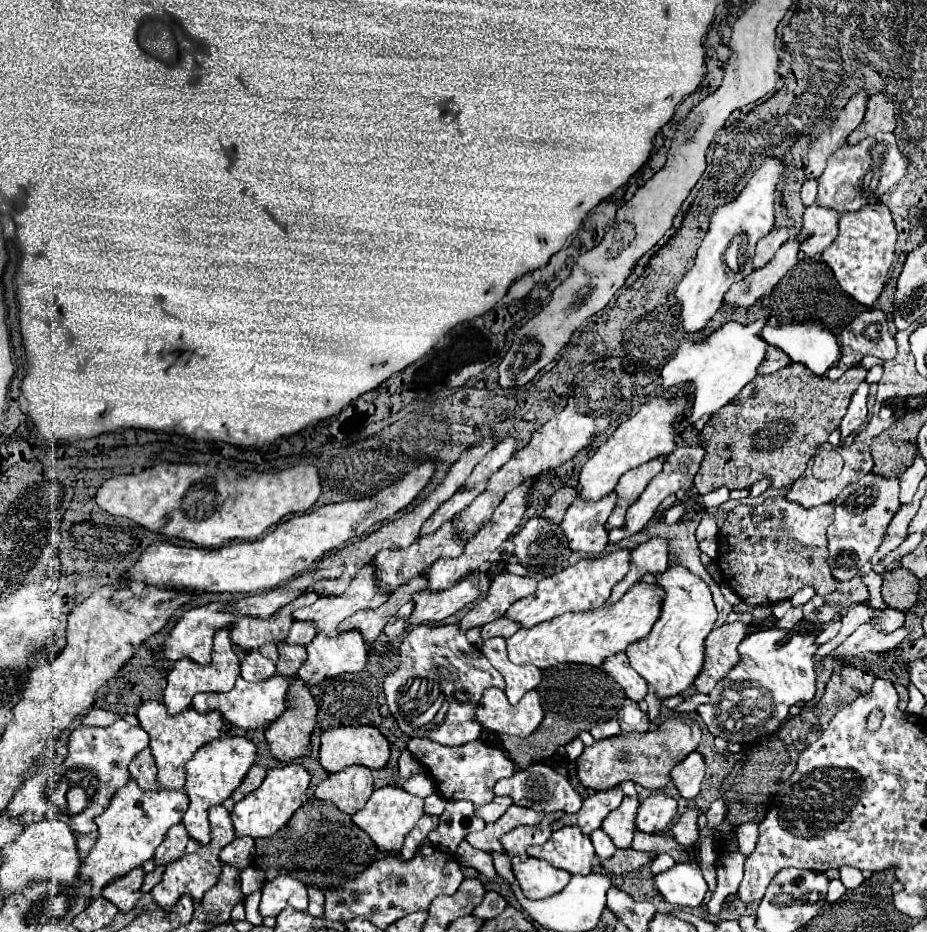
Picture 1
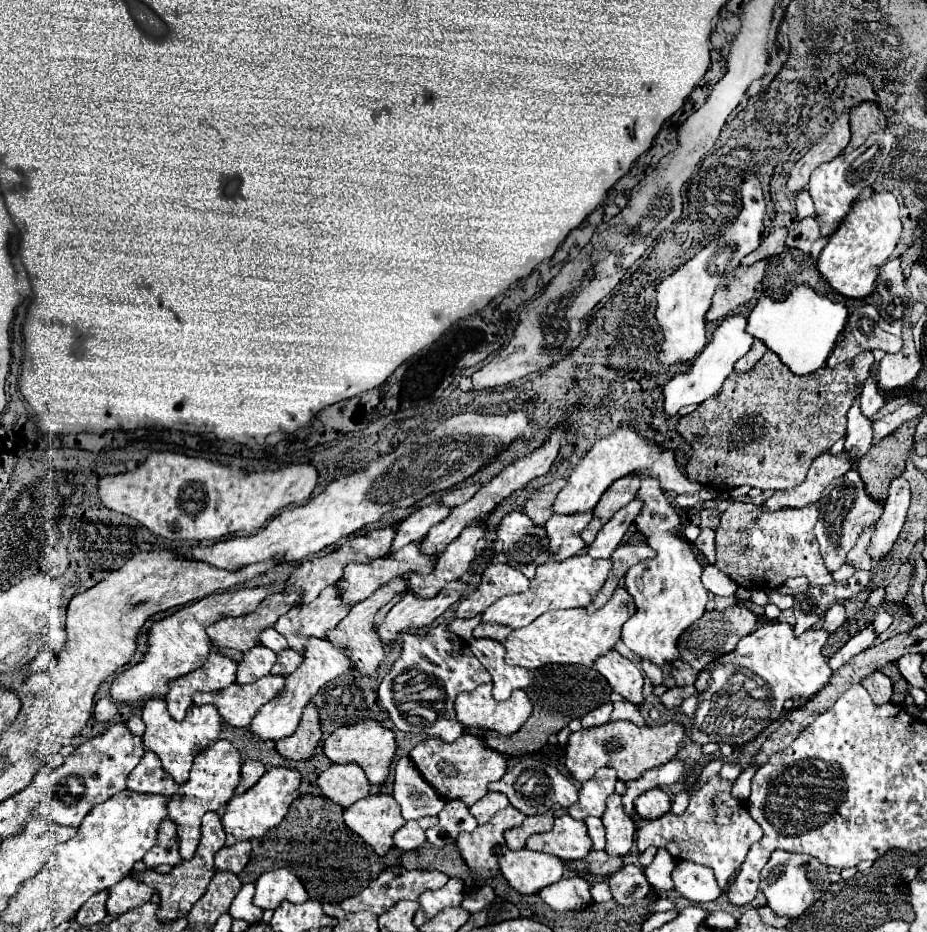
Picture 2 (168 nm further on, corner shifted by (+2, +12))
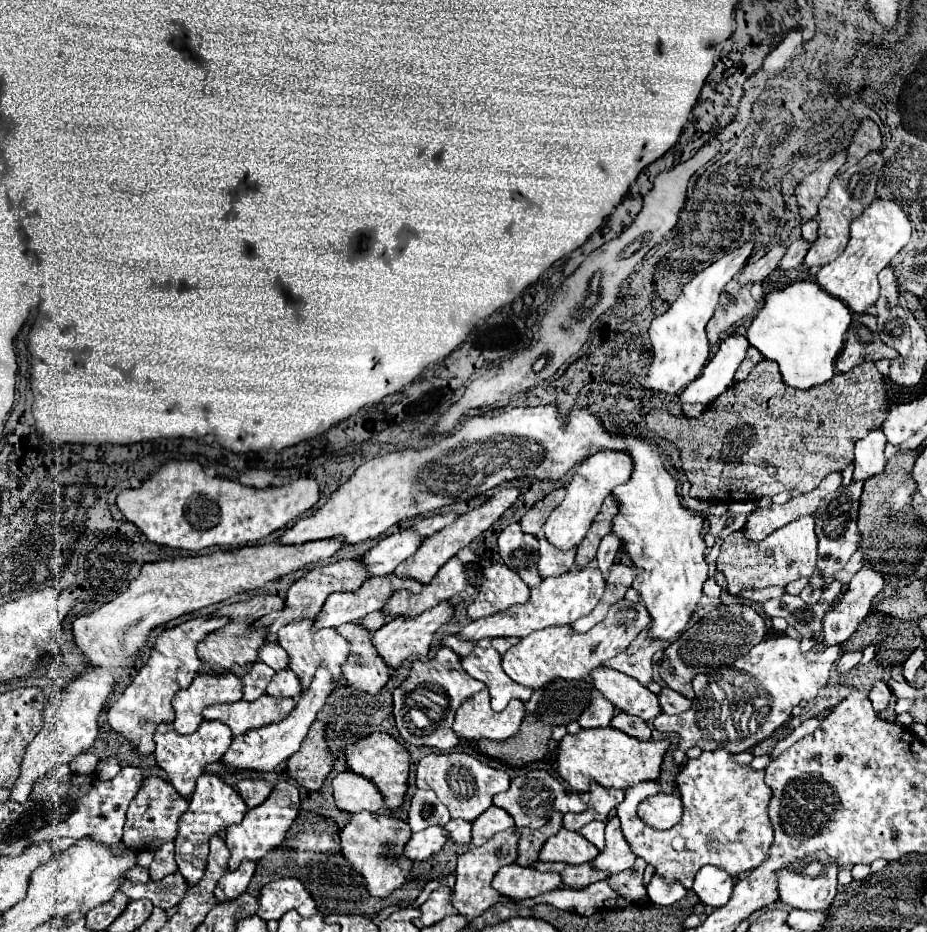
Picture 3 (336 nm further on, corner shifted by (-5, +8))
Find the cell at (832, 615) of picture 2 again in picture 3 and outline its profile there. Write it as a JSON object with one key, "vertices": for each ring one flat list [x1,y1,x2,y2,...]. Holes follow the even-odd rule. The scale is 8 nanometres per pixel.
{"vertices":[[864,565,854,579,848,583,846,593,838,605,824,619,824,645,844,643,860,625,860,621,870,613,872,599,884,587,882,573,874,571,872,565]]}

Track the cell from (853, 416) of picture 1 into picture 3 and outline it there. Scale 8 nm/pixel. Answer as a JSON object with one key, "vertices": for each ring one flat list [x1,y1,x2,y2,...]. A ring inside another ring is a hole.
{"vertices":[[872,429,864,439,854,445,854,479,866,481,884,471,886,435,882,429]]}

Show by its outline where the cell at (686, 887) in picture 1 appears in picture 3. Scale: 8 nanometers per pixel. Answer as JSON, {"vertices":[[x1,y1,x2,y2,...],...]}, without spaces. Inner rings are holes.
{"vertices":[[706,865,696,873,692,891,708,907,722,907,732,895,734,879,714,865]]}

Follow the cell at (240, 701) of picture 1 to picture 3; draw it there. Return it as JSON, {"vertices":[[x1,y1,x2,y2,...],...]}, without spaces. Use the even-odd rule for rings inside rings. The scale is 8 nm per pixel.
{"vertices":[[264,693,258,701,236,701,236,705,212,705,204,709,204,719,222,721,232,729,234,735,242,735,248,729,264,727,268,723,276,723,284,719,290,709,294,709,296,701,292,697,270,697]]}

